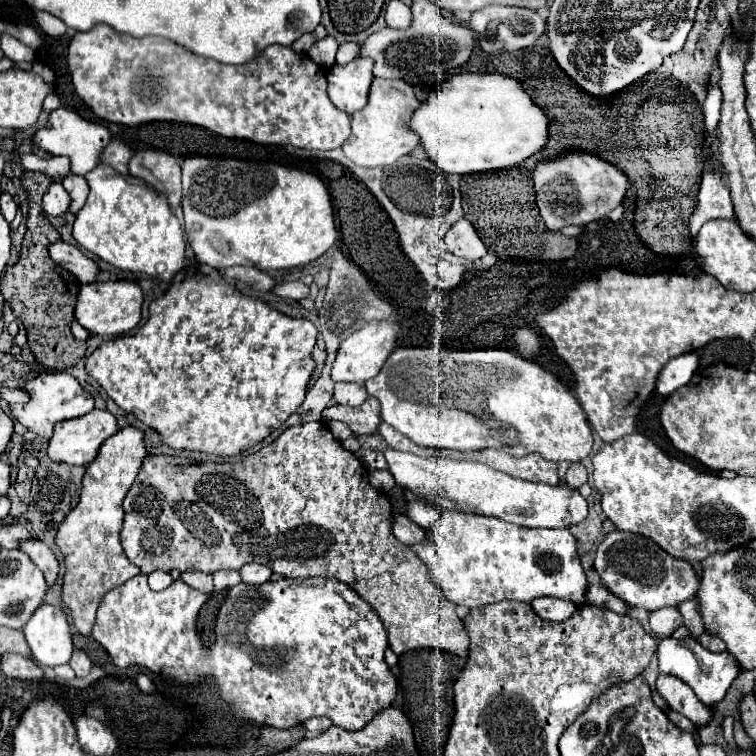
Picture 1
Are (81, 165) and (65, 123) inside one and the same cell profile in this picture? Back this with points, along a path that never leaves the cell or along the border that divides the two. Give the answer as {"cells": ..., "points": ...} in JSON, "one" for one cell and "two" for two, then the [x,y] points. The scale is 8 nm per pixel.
{"cells":"one","points":[[78,144]]}

